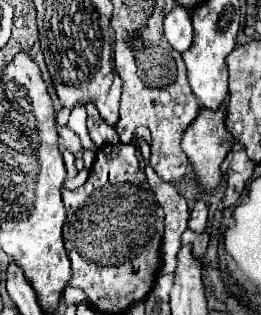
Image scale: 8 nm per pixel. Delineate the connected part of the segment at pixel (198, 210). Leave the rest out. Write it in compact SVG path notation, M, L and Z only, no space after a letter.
M203 199L195 201L193 209L191 209L191 217L189 217L189 229L203 233L207 227L207 205Z

